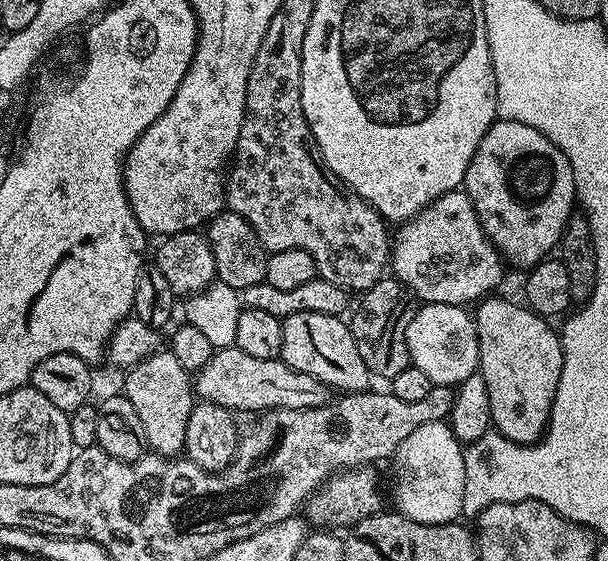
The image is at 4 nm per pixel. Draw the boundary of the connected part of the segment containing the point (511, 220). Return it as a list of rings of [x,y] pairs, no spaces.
[[[495,120],[494,126],[486,132],[484,139],[480,139],[480,147],[476,147],[476,155],[472,155],[472,163],[468,163],[468,171],[466,172],[466,180],[464,182],[464,191],[472,199],[472,203],[476,207],[476,215],[480,219],[480,223],[484,227],[484,231],[488,235],[490,242],[498,248],[502,254],[503,262],[515,265],[521,271],[529,271],[540,262],[547,260],[557,250],[558,241],[562,238],[564,227],[568,223],[568,219],[576,209],[576,190],[574,188],[574,176],[572,175],[572,167],[568,163],[568,159],[557,149],[554,144],[549,141],[540,131],[536,131],[536,127],[528,127],[519,121]]]

